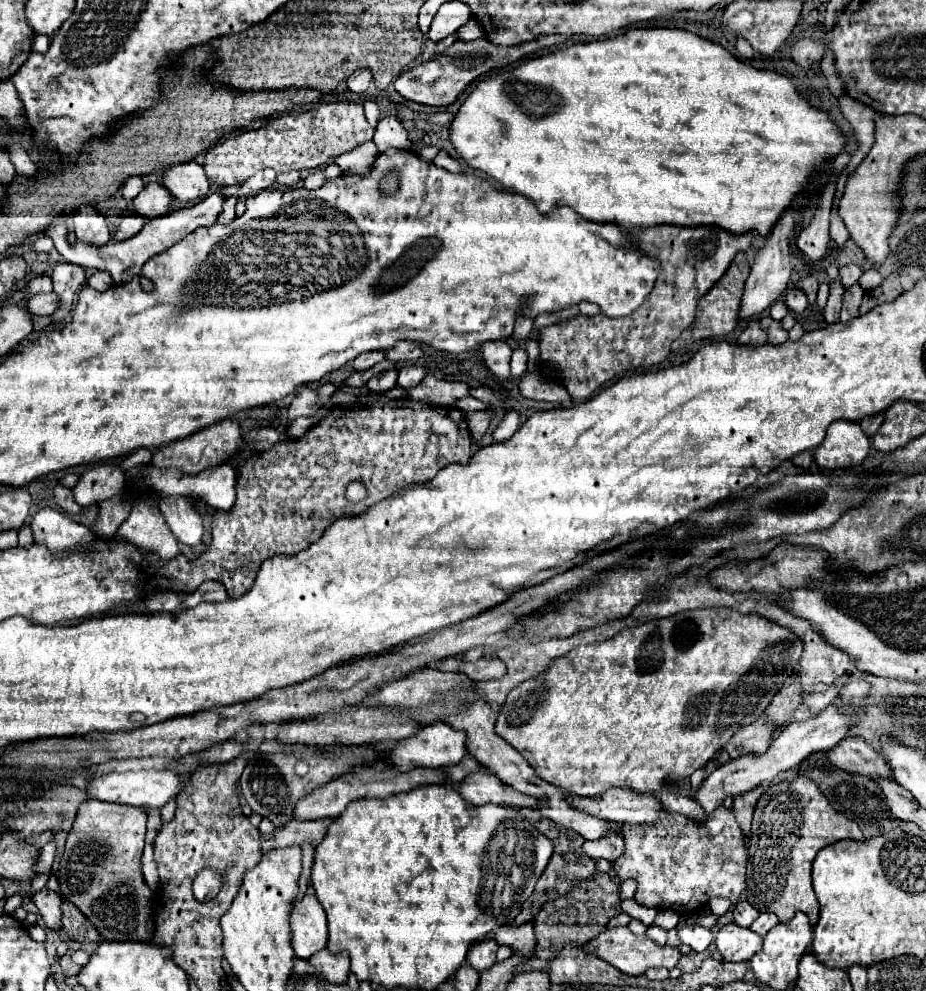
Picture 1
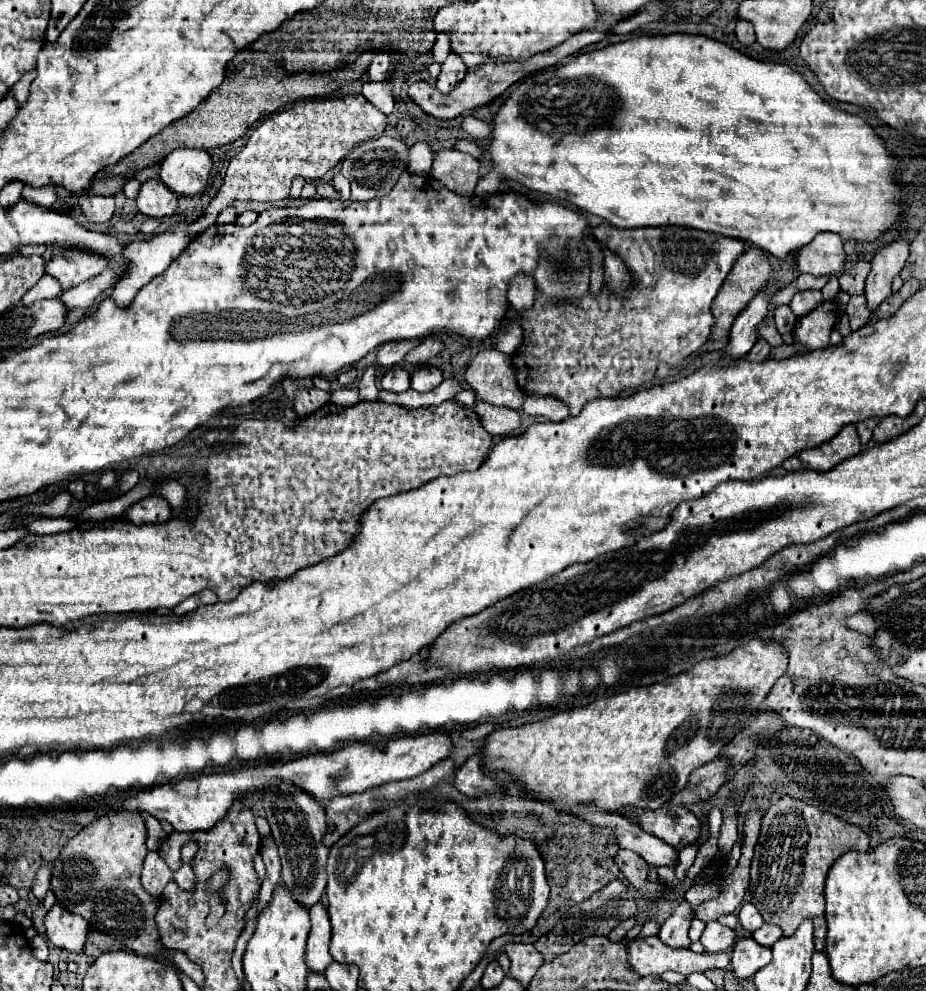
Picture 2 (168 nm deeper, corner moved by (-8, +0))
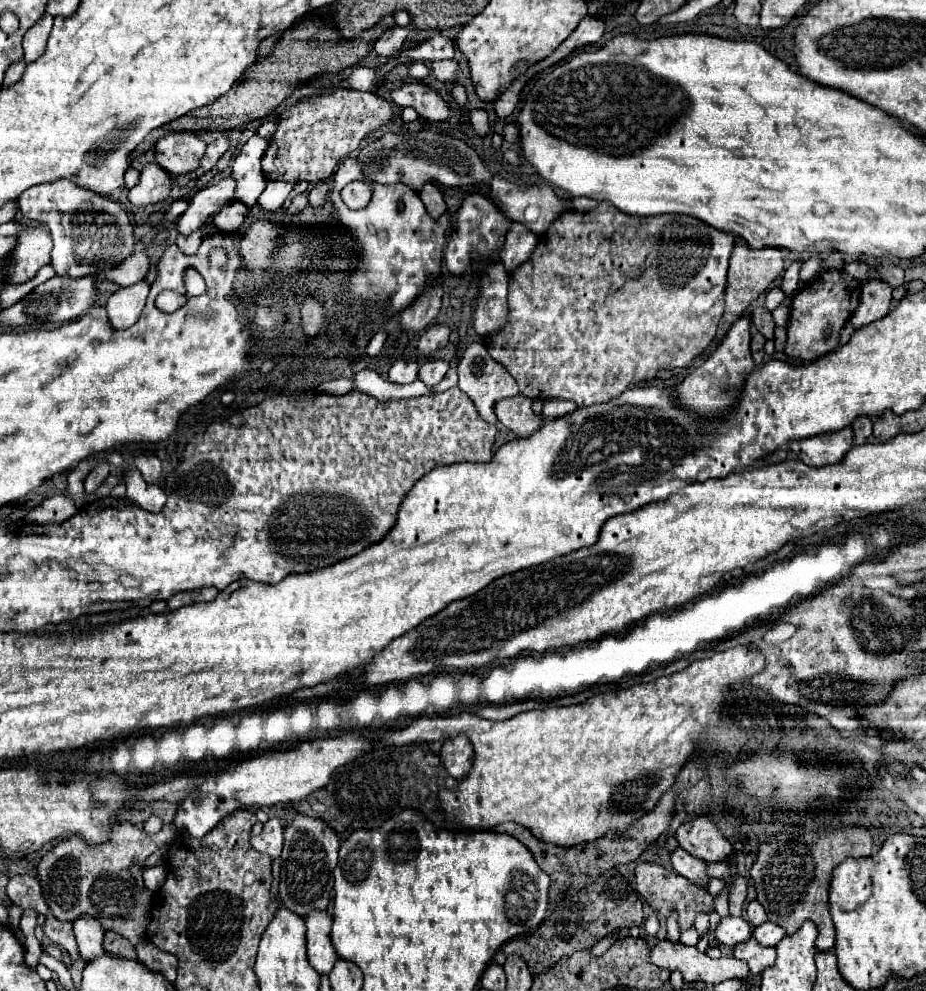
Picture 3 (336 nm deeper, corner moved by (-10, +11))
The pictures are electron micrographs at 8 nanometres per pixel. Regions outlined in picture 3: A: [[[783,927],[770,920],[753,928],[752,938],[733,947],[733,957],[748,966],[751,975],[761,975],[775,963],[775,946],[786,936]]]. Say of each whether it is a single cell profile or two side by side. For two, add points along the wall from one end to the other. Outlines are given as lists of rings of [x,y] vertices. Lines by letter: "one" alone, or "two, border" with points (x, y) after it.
A: two, border (752, 937), (762, 945), (774, 947)

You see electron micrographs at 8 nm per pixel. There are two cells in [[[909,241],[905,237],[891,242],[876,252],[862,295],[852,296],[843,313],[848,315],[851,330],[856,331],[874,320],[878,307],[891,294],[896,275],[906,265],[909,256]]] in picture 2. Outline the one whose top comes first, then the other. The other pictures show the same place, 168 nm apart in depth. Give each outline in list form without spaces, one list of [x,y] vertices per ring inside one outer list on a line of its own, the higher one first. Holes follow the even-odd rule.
[[[900,237],[874,255],[864,289],[864,297],[870,309],[870,321],[874,320],[878,307],[890,296],[895,276],[904,269],[909,256],[909,245],[907,238]]]
[[[864,293],[852,296],[845,308],[843,313],[848,315],[851,330],[859,330],[859,328],[870,322],[870,309]]]

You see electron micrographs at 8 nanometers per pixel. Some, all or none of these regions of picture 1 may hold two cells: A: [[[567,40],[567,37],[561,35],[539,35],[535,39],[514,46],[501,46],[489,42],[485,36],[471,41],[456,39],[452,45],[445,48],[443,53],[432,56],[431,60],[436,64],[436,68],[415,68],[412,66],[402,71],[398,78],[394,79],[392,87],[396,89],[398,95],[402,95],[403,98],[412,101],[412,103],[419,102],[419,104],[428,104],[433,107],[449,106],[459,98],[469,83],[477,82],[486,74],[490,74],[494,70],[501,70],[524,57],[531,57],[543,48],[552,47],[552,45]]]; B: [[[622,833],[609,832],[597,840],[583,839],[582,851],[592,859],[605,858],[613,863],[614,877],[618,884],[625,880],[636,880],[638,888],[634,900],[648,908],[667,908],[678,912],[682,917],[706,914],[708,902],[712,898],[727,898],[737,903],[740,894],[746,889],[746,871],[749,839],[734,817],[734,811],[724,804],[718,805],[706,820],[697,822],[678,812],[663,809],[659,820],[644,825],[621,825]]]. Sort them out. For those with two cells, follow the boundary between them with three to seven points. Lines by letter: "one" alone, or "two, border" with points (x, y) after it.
A: one
B: two, border (622, 833), (623, 851), (613, 863)

